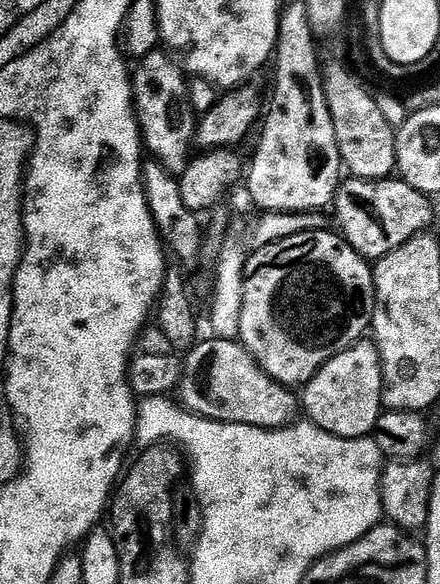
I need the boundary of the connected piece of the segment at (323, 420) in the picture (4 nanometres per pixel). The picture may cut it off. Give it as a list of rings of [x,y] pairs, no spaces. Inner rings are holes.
[[[370,340],[355,342],[345,351],[338,353],[329,363],[325,363],[301,389],[301,409],[306,420],[312,425],[321,427],[338,437],[365,437],[375,432],[375,424],[379,422],[379,414],[384,412],[383,404],[383,368],[379,359],[379,351]]]

